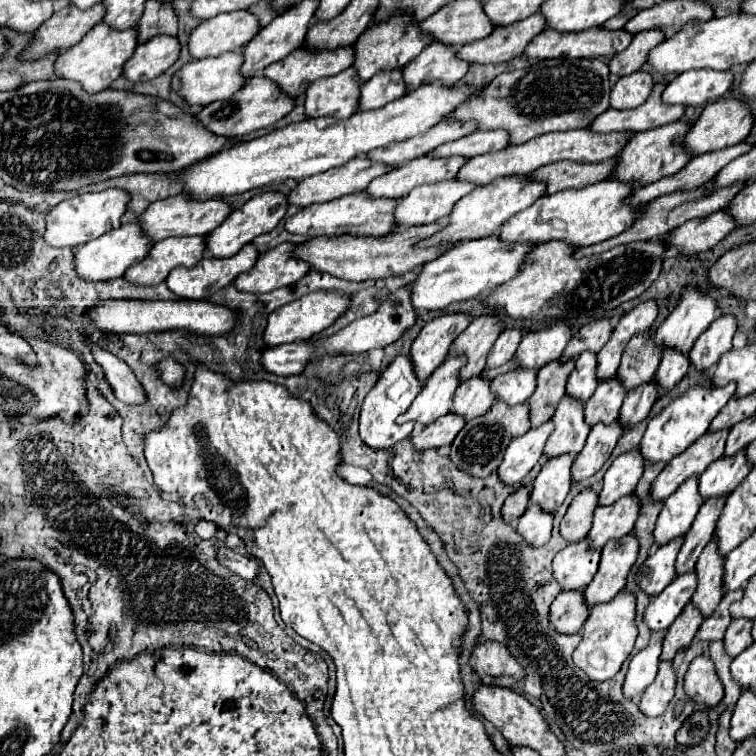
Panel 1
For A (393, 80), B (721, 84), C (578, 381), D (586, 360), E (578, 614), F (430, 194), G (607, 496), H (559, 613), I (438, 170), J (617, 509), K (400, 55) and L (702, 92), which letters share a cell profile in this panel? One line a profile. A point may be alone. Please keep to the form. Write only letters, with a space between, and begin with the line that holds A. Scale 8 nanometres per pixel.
A
B L
C D
E H
F
G
I
J
K

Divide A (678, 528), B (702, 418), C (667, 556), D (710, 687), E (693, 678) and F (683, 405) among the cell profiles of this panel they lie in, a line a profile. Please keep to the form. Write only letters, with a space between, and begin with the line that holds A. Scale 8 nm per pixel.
A
B F
C
D E

